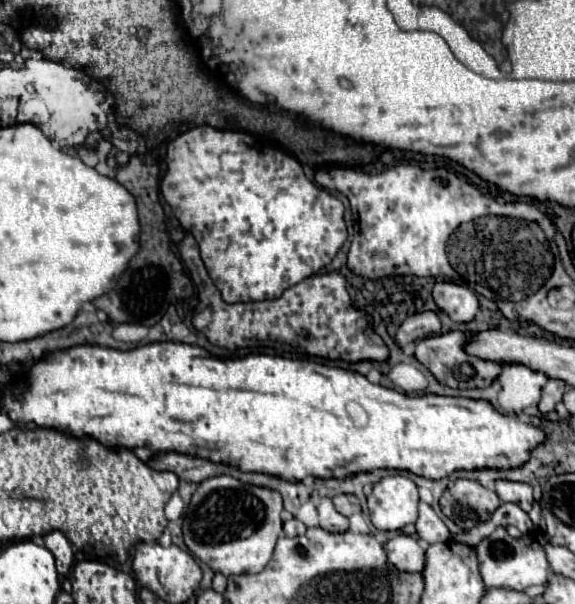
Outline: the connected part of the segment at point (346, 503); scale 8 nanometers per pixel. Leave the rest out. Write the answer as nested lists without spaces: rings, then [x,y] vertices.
[[[338,494],[338,496],[332,498],[332,502],[334,502],[336,510],[340,514],[344,514],[344,516],[352,516],[352,514],[358,514],[360,512],[360,502],[352,494]]]

